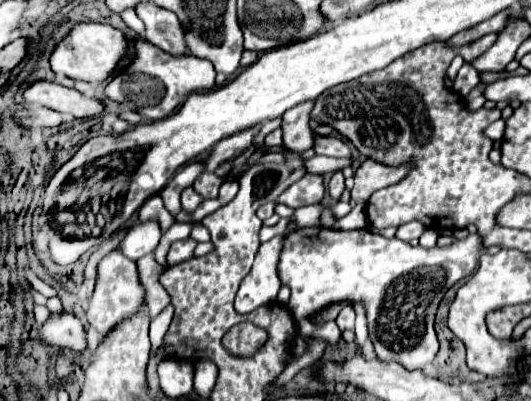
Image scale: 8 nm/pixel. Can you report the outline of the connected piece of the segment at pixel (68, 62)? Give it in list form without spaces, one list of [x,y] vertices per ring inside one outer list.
[[[77,24],[71,34],[53,50],[51,68],[55,74],[65,74],[73,80],[99,84],[109,80],[117,72],[117,66],[127,56],[127,52],[129,42],[121,30],[107,24]]]

